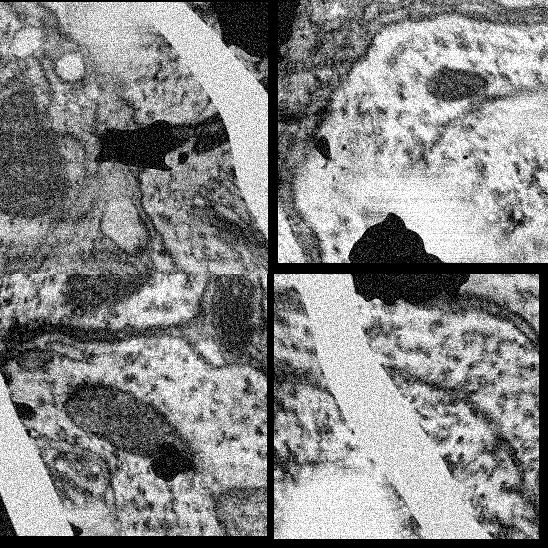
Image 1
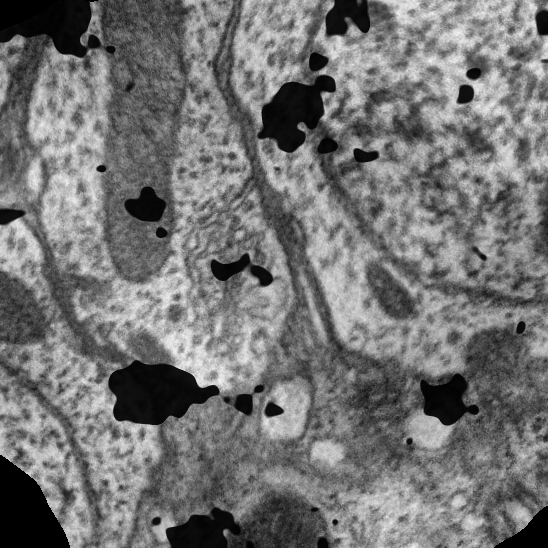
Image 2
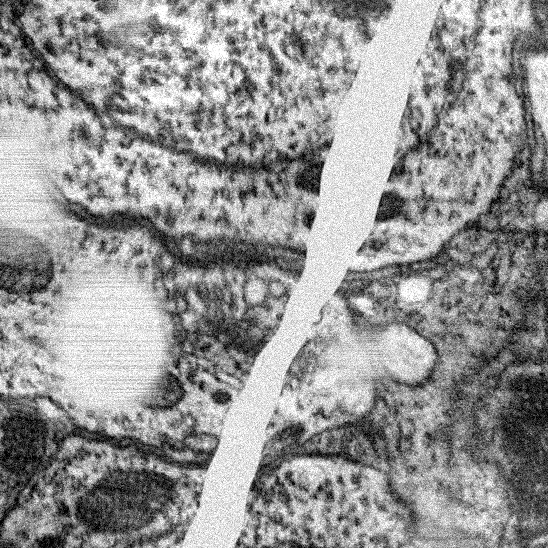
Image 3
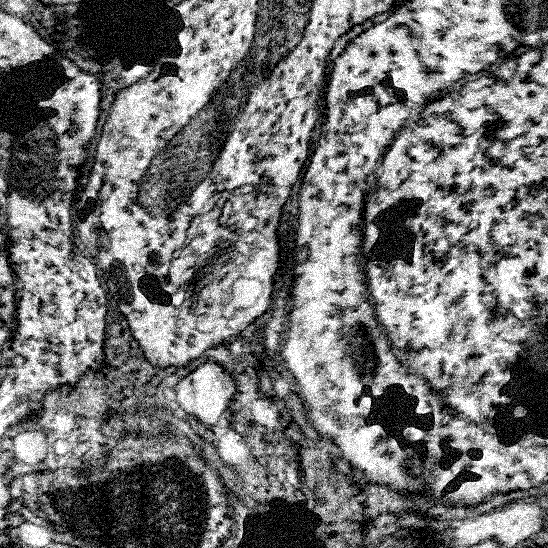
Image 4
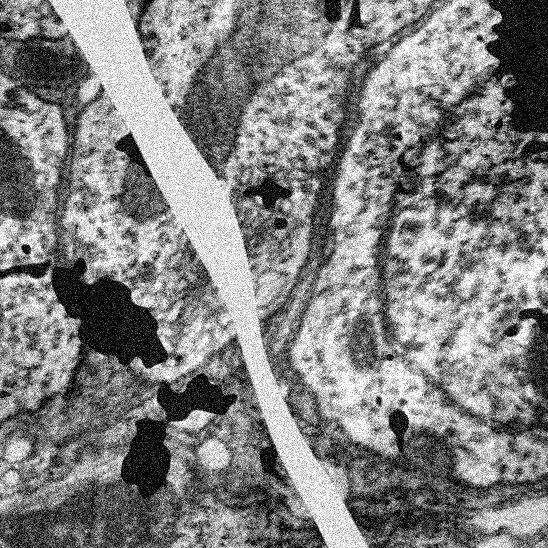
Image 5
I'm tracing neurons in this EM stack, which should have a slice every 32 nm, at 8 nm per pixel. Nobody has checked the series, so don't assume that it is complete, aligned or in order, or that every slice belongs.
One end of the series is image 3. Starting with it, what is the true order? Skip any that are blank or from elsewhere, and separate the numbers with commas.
3, 1, 4, 5, 2

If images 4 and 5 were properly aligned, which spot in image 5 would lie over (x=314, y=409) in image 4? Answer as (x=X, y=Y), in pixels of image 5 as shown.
(x=315, y=404)

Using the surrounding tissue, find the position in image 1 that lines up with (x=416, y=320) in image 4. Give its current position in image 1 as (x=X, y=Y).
(x=497, y=135)

